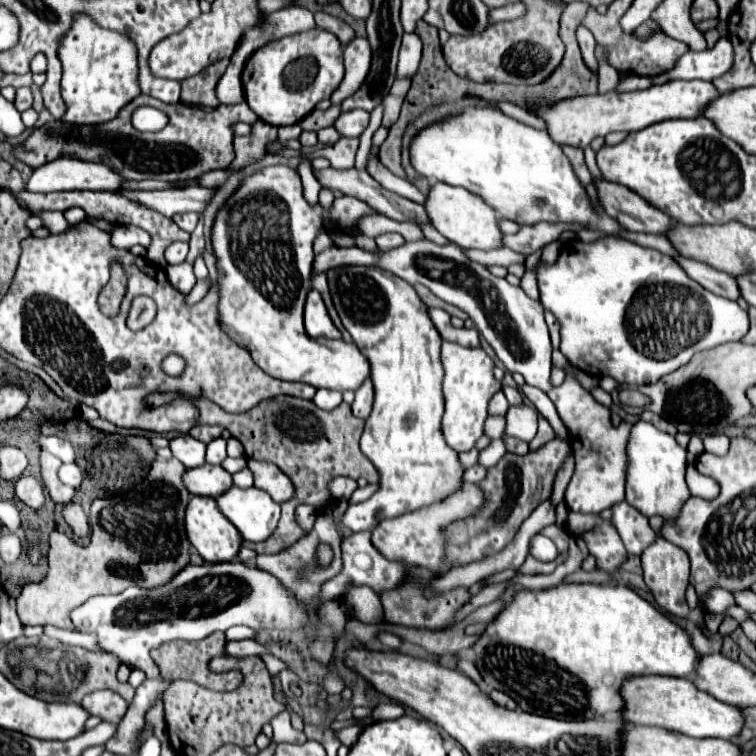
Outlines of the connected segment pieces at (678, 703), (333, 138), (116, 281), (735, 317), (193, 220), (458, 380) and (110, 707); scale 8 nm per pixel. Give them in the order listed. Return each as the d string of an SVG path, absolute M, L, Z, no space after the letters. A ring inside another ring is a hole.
M672 676L628 678L620 694L624 694L624 710L620 710L620 716L632 724L658 726L692 738L724 738L724 740L736 738L744 724L740 708L716 700L714 696L698 690L686 678L672 678Z
M330 126L330 128L322 128L322 130L318 130L316 134L318 134L318 142L320 142L320 144L326 144L326 146L336 144L336 142L340 140L340 134L336 132L334 126Z
M113 262L111 265L110 282L106 284L106 288L102 290L100 298L98 298L98 306L102 312L106 312L106 316L116 316L120 310L120 302L122 302L126 292L127 277L124 269L119 262Z
M610 236L610 238L602 238L594 244L584 244L580 240L570 240L562 246L560 250L560 256L554 264L546 264L546 262L538 262L538 288L540 288L540 302L546 310L550 310L556 320L560 322L560 352L568 358L568 362L588 374L594 374L594 376L612 376L618 384L628 384L628 386L644 386L644 384L654 384L656 380L664 378L666 374L678 370L680 366L684 366L696 352L702 352L702 350L710 350L710 348L716 348L724 342L736 342L740 340L746 332L748 332L748 314L746 310L742 310L734 300L728 300L728 298L722 298L722 296L716 296L712 294L710 290L702 288L698 282L694 282L692 278L686 276L686 272L666 254L658 252L658 250L652 250L652 248L644 248L644 246L638 246L634 242L628 242L628 240L622 240L622 238L616 238L616 236Z
M184 212L184 214L174 216L174 222L186 232L194 232L198 220L200 220L200 214L196 214L196 212Z
M442 342L442 364L444 364L444 370L446 370L446 376L444 376L446 412L444 412L444 418L442 418L442 432L444 432L446 444L452 450L470 450L470 448L474 448L476 440L482 436L484 420L488 418L488 400L500 390L500 382L492 374L494 360L484 350L470 350L470 348L458 346L454 342Z
M98 690L84 696L82 706L90 712L90 716L98 716L104 722L120 722L128 710L126 700L112 690Z

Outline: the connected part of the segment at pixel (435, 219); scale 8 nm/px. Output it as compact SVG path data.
M436 182L432 184L426 196L424 208L432 226L450 242L456 242L462 248L480 248L480 250L492 250L500 246L502 234L496 222L496 212L488 204L484 204L476 194L470 194L464 188L454 188L454 186Z

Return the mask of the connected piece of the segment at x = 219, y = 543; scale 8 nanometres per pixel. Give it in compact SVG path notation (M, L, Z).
M192 496L190 502L188 502L188 506L186 506L184 526L186 526L186 536L188 536L190 544L198 550L198 554L206 562L224 562L224 560L234 560L236 558L236 554L240 550L242 536L228 522L228 518L218 510L214 498L208 498L208 496Z

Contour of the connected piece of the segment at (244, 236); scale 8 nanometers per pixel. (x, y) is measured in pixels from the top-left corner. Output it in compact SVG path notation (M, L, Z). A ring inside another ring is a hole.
M282 164L278 166L266 166L262 170L256 170L252 176L246 176L240 186L234 190L234 194L226 200L226 204L218 210L216 218L214 218L214 226L212 226L212 250L214 250L214 256L216 256L216 268L218 268L218 314L220 314L220 328L228 334L228 338L232 338L238 346L244 346L250 354L252 354L252 360L270 376L274 378L280 378L280 380L292 380L292 382L306 382L306 384L312 384L316 388L330 388L330 390L356 390L364 378L368 378L370 374L370 364L368 360L360 354L360 350L354 346L354 344L348 344L344 340L330 340L330 338L310 338L304 330L304 320L302 320L302 310L304 310L304 300L306 300L306 294L310 290L310 268L312 268L312 244L314 244L314 238L320 234L320 230L326 230L326 228L338 228L338 230L344 230L344 232L352 232L356 226L358 226L358 220L362 216L368 216L368 214L376 214L374 210L370 210L370 206L366 202L360 202L358 198L352 198L352 196L340 196L332 202L330 210L322 208L320 204L312 206L306 202L304 198L304 190L302 190L302 180L298 176L298 172L294 168L286 168Z

